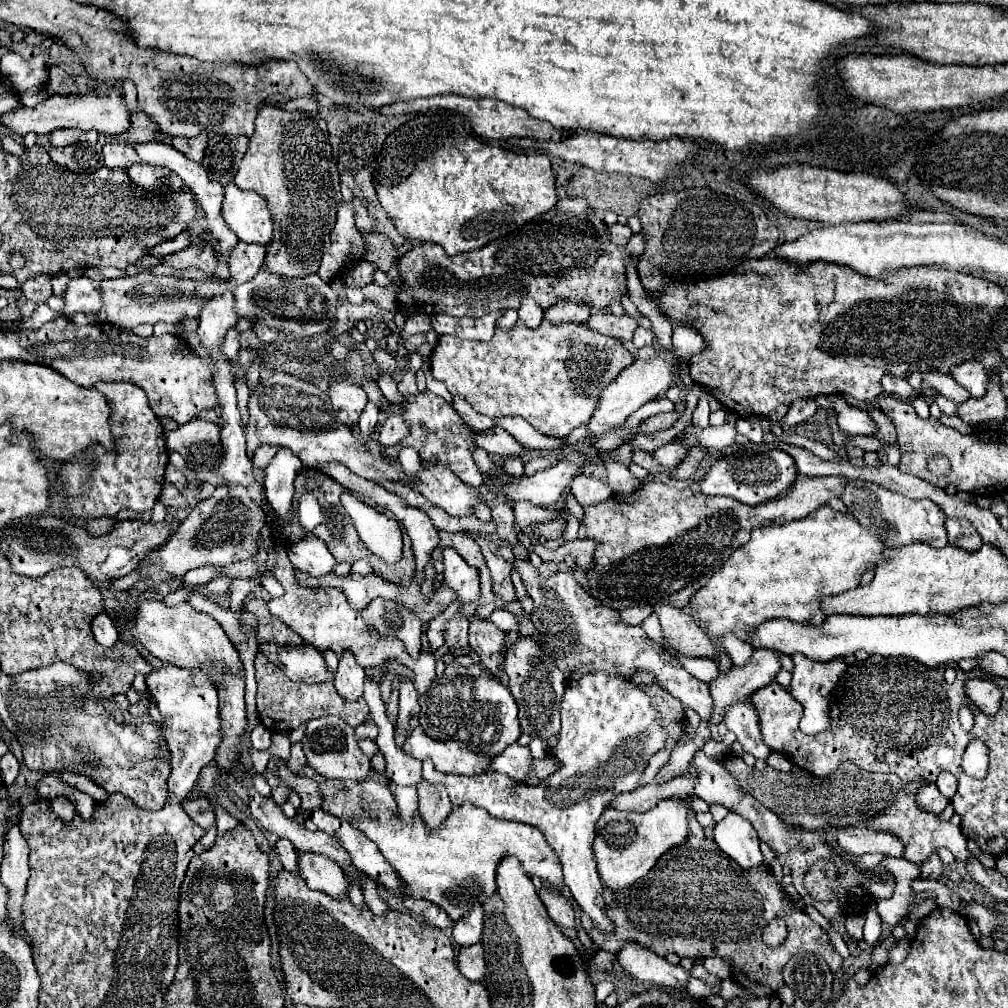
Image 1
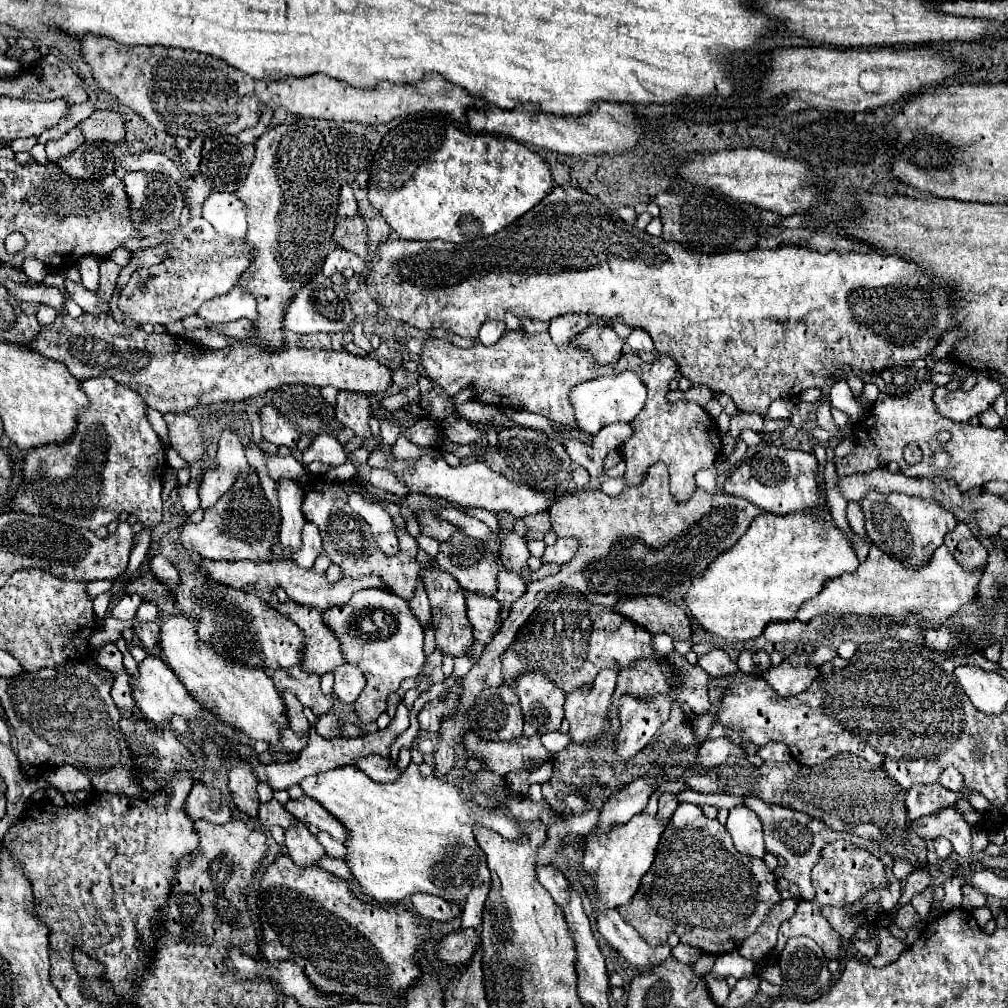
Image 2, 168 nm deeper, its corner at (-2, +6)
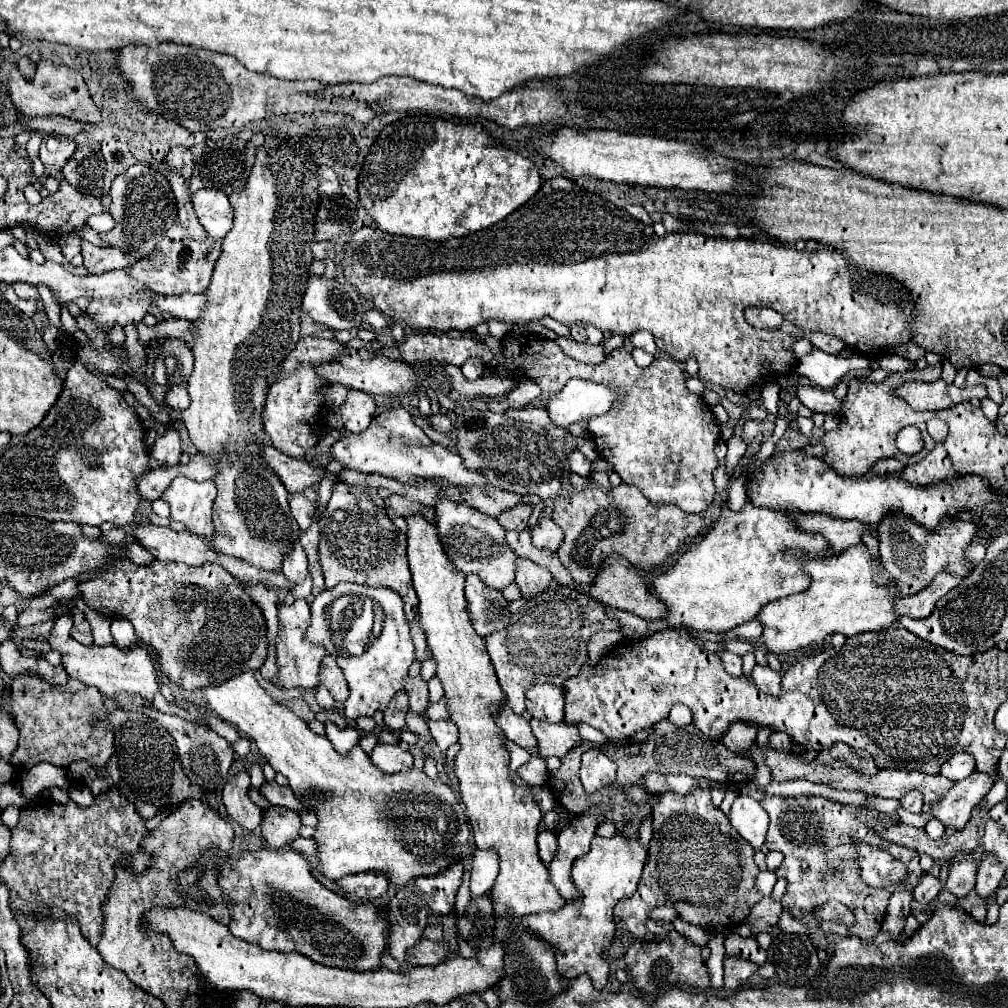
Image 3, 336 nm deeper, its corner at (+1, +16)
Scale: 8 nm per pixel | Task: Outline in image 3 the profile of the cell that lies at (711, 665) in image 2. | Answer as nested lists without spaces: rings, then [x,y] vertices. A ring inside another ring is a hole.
[[[724,650],[718,652],[718,656],[720,656],[726,672],[730,672],[730,676],[742,676],[742,658],[740,656],[736,656],[732,652],[724,652]]]

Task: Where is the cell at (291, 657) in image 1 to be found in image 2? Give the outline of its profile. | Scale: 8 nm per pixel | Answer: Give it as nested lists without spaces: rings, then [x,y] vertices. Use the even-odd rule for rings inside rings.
[[[149,572],[131,580],[123,590],[123,594],[139,594],[145,602],[155,602],[159,606],[157,620],[141,622],[135,620],[133,630],[141,640],[145,650],[153,650],[159,644],[159,632],[163,620],[169,616],[189,616],[199,618],[197,636],[201,642],[213,646],[217,654],[227,658],[233,664],[243,664],[251,668],[289,668],[299,666],[301,650],[303,650],[303,634],[301,628],[289,620],[285,620],[277,610],[273,610],[265,600],[255,594],[247,594],[243,590],[217,584],[209,580],[205,574],[179,574],[179,586],[173,592],[167,592],[165,586]]]

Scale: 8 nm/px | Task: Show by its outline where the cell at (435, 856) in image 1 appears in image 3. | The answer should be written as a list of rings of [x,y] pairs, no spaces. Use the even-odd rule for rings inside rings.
[[[252,670],[238,674],[218,686],[212,684],[202,688],[202,698],[206,700],[206,708],[210,712],[252,738],[268,764],[288,778],[298,800],[306,808],[312,806],[318,816],[314,840],[320,844],[320,872],[326,878],[340,880],[348,874],[382,872],[392,886],[406,886],[418,876],[438,876],[454,862],[468,864],[472,860],[474,846],[470,840],[470,826],[467,826],[465,811],[456,800],[452,788],[442,778],[428,778],[416,768],[384,774],[370,762],[370,756],[360,746],[348,756],[338,754],[326,736],[314,734],[290,708],[272,700],[272,696],[258,684]]]

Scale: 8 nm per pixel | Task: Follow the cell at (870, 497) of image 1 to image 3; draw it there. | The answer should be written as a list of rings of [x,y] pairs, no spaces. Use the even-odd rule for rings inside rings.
[[[890,512],[880,520],[876,530],[880,540],[882,564],[898,580],[898,592],[902,592],[902,596],[916,594],[918,590],[928,586],[934,574],[940,570],[966,576],[970,568],[968,560],[964,558],[964,550],[976,534],[976,524],[966,522],[960,516],[944,516],[936,528],[928,530],[902,512]]]

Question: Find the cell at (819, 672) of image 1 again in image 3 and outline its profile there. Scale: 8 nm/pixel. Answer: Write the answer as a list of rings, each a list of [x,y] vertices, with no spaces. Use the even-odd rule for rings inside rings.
[[[756,666],[750,674],[750,678],[754,680],[754,684],[764,692],[764,694],[774,694],[778,696],[778,692],[782,690],[780,682],[782,682],[782,674],[774,672],[770,666]]]

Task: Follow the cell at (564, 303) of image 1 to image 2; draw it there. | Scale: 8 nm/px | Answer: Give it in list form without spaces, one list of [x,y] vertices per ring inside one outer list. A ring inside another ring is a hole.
[[[565,314],[561,318],[555,318],[549,324],[549,332],[551,338],[557,346],[567,344],[569,340],[573,340],[577,334],[581,334],[585,330],[585,326],[589,326],[593,320],[585,318],[585,316],[577,316],[577,314]]]

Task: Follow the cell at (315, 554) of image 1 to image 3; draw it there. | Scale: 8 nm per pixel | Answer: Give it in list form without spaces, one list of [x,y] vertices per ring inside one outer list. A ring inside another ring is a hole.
[[[292,494],[290,498],[290,512],[296,518],[298,526],[302,530],[308,530],[312,526],[312,516],[314,516],[314,504],[304,498],[302,494]]]

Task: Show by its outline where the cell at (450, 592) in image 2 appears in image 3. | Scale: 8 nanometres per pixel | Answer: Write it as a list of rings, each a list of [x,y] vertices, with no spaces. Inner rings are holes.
[[[408,516],[408,562],[410,562],[410,572],[412,572],[412,584],[418,594],[418,616],[420,624],[426,632],[426,642],[428,648],[432,650],[432,658],[438,662],[436,676],[442,680],[444,692],[448,696],[448,708],[450,708],[450,718],[452,722],[460,728],[460,752],[456,754],[456,764],[454,772],[460,780],[460,794],[462,802],[468,810],[468,818],[472,824],[472,834],[478,850],[490,850],[494,848],[500,856],[500,874],[496,878],[496,884],[490,890],[490,898],[494,904],[494,940],[502,942],[504,946],[504,974],[498,984],[494,984],[494,990],[498,990],[500,1000],[522,1000],[528,1006],[542,1006],[544,1002],[552,1000],[558,996],[562,990],[566,990],[566,978],[560,976],[556,970],[556,960],[554,960],[554,950],[552,944],[546,944],[540,936],[534,936],[530,930],[524,928],[522,916],[536,914],[536,912],[556,912],[560,910],[566,902],[560,898],[560,894],[552,888],[548,880],[548,868],[540,862],[538,848],[536,848],[536,836],[540,832],[540,822],[542,822],[542,812],[534,800],[534,796],[524,792],[526,782],[518,778],[518,774],[508,772],[508,752],[502,746],[504,734],[500,728],[494,724],[494,712],[498,712],[500,704],[504,702],[504,692],[496,680],[496,672],[492,668],[490,656],[486,654],[482,638],[474,632],[468,610],[466,610],[466,600],[464,600],[464,574],[450,564],[448,556],[442,552],[442,544],[438,540],[434,524],[426,522],[424,516]]]

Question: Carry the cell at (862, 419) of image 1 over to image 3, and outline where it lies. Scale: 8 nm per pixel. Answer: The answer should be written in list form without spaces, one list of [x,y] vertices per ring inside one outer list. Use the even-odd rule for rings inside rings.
[[[814,348],[812,354],[798,360],[796,372],[802,376],[808,376],[812,380],[812,384],[816,384],[820,388],[832,390],[842,380],[842,376],[846,372],[850,372],[850,368],[864,364],[864,360],[852,362],[852,358],[858,358],[858,356],[850,356],[850,358],[848,356],[834,356],[834,354]]]

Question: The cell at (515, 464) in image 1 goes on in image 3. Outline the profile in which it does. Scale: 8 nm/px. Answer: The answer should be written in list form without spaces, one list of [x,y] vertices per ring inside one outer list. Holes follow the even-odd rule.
[[[466,410],[462,416],[456,418],[458,430],[458,454],[464,458],[466,468],[480,470],[486,474],[492,486],[508,492],[516,492],[522,496],[536,494],[542,500],[556,498],[560,494],[560,480],[562,474],[568,472],[568,450],[576,448],[582,454],[588,454],[590,460],[596,460],[596,446],[590,440],[582,440],[572,436],[570,440],[556,440],[552,438],[546,428],[522,420],[508,418],[506,414],[494,412],[476,412]]]

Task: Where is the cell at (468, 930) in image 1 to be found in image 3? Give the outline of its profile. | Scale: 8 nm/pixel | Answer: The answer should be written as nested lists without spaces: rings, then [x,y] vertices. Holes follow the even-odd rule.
[[[476,850],[472,858],[472,876],[470,876],[472,898],[490,892],[496,876],[498,876],[498,854],[494,850]]]

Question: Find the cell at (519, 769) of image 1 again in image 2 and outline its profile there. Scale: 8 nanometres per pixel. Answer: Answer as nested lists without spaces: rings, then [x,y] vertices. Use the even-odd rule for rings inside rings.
[[[559,730],[548,732],[541,736],[542,744],[551,754],[557,754],[571,742],[569,732],[561,733]]]

